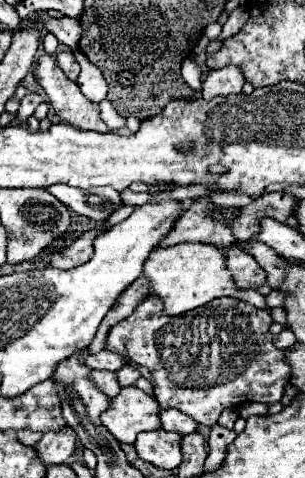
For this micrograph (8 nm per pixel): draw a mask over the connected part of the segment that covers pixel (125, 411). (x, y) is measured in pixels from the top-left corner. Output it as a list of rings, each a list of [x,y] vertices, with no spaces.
[[[135,386],[121,388],[119,396],[111,398],[109,408],[101,414],[103,426],[123,444],[133,444],[137,434],[161,428],[159,404],[153,394]]]

